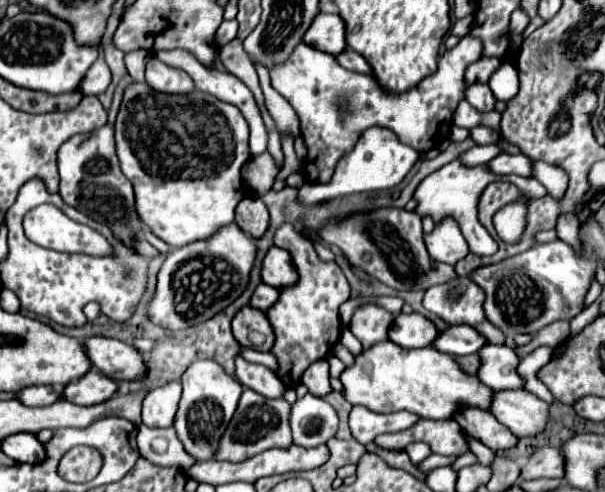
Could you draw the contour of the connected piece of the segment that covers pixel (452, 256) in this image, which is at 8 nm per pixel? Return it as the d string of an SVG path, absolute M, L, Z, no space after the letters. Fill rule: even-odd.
M444 219L442 223L438 223L434 231L424 237L424 241L434 261L456 265L460 259L468 255L468 245L454 219Z

